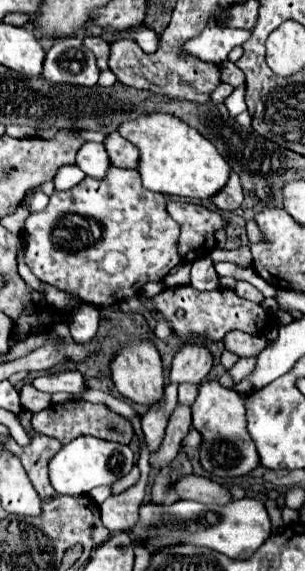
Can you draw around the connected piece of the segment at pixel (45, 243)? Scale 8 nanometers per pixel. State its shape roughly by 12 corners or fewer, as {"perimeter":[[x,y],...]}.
{"perimeter":[[111,167],[23,231],[43,283],[95,307],[181,263],[165,197]]}

